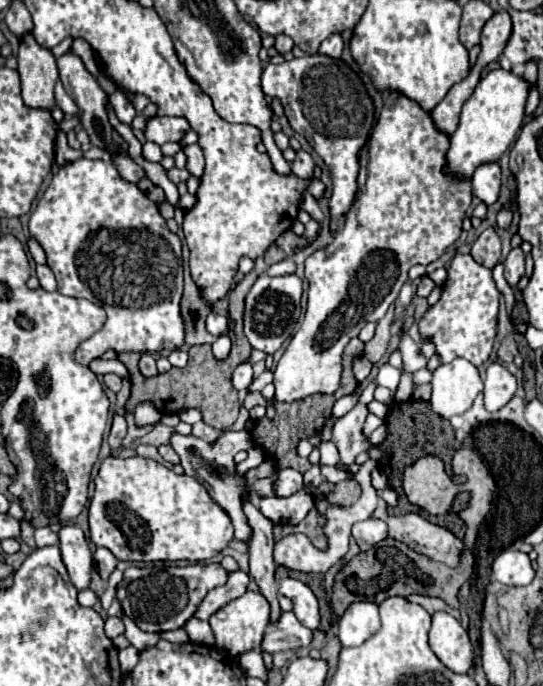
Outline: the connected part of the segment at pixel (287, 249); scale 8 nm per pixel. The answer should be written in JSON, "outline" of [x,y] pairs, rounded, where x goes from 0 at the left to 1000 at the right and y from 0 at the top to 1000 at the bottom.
{"outline":[[[527,335],[490,367],[486,373],[471,376],[468,382],[468,391],[464,397],[459,397],[435,414],[435,420],[420,429],[420,437],[424,437],[424,449],[420,449],[420,461],[424,461],[424,469],[427,469],[427,478],[424,478],[424,487],[427,487],[427,510],[420,516],[420,522],[413,525],[398,525],[398,522],[376,522],[372,519],[372,504],[354,504],[350,507],[350,525],[346,525],[346,534],[343,536],[317,536],[313,542],[306,545],[291,545],[291,548],[280,548],[280,551],[265,551],[254,539],[254,525],[258,525],[258,516],[250,513],[225,513],[217,516],[217,525],[228,528],[228,534],[236,536],[239,542],[239,557],[243,557],[243,566],[239,566],[239,580],[232,586],[232,601],[247,601],[247,595],[258,589],[258,586],[280,586],[287,592],[287,598],[295,603],[328,603],[335,598],[346,598],[346,595],[361,595],[372,601],[376,606],[376,615],[387,618],[390,624],[398,627],[420,627],[435,609],[438,609],[438,598],[442,598],[442,583],[438,583],[438,571],[431,569],[427,557],[424,557],[424,548],[431,542],[431,536],[446,528],[460,528],[460,513],[464,513],[464,504],[457,499],[457,493],[449,490],[449,481],[446,481],[446,461],[449,461],[449,434],[457,429],[459,423],[466,417],[468,411],[483,399],[490,397],[501,385],[523,379],[523,376],[534,376],[541,370],[545,362],[556,362],[564,359],[567,353],[552,344],[545,344],[538,335]]]}

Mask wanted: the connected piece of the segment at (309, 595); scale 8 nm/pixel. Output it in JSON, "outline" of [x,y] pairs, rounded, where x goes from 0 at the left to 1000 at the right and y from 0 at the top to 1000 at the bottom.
{"outline":[[[523,843],[512,854],[512,863],[538,875],[541,880],[541,895],[545,901],[567,913],[571,918],[582,918],[589,910],[589,892],[586,892],[586,875],[578,863],[552,845],[541,843]]]}

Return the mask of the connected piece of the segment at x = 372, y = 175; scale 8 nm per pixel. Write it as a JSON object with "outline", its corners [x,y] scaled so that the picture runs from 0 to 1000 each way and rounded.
{"outline":[[[722,131],[722,134],[715,137],[715,143],[707,146],[707,157],[703,157],[703,163],[700,163],[700,169],[696,169],[696,178],[692,178],[692,184],[689,184],[689,190],[685,190],[685,198],[681,198],[678,210],[667,216],[667,222],[663,222],[659,283],[656,283],[656,292],[652,292],[645,309],[637,312],[637,321],[634,321],[634,327],[630,327],[630,338],[622,338],[622,344],[611,350],[611,356],[604,356],[600,362],[578,367],[578,370],[564,379],[564,405],[567,405],[567,411],[571,411],[571,423],[567,423],[567,452],[564,452],[564,461],[560,461],[560,469],[556,469],[552,481],[541,487],[541,493],[534,496],[530,507],[523,510],[519,522],[516,522],[512,531],[508,531],[505,554],[501,554],[501,560],[505,560],[505,566],[508,566],[505,583],[512,583],[512,586],[541,586],[541,583],[564,580],[564,577],[571,577],[571,574],[586,574],[586,571],[608,574],[608,571],[615,571],[615,569],[622,566],[622,560],[626,560],[626,545],[630,545],[630,510],[637,507],[637,501],[641,501],[652,490],[659,490],[663,481],[667,481],[678,469],[696,469],[696,466],[711,458],[711,452],[718,449],[718,443],[729,437],[740,414],[751,408],[751,394],[755,394],[762,385],[785,385],[785,388],[788,388],[792,382],[807,379],[829,356],[836,356],[836,353],[843,350],[843,344],[851,341],[851,318],[858,315],[858,306],[862,306],[862,300],[866,300],[866,294],[869,294],[869,280],[866,280],[866,265],[836,265],[829,257],[821,257],[821,254],[814,251],[818,224],[821,224],[821,216],[825,216],[825,213],[829,213],[829,201],[803,187],[792,163],[777,160],[770,149],[755,146],[751,140],[744,140],[744,137],[729,134],[729,131]]]}

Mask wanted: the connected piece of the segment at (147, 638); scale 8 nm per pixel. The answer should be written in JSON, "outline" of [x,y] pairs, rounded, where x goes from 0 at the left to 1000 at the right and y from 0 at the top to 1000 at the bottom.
{"outline":[[[228,901],[228,907],[232,907],[232,913],[236,913],[236,918],[232,918],[232,930],[239,933],[239,939],[243,939],[247,945],[254,945],[254,948],[269,948],[269,945],[284,942],[284,939],[295,933],[291,924],[269,924],[269,921],[262,921],[262,918],[258,918],[247,907],[239,907],[236,901]]]}

